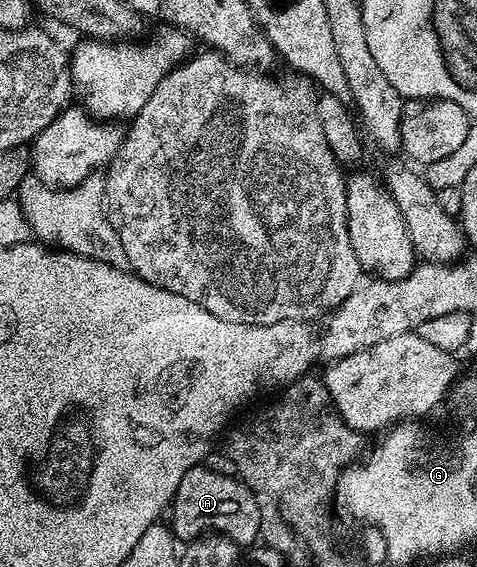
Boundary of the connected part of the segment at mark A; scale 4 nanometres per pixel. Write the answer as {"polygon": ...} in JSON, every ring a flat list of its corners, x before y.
{"polygon":[[197,467,182,475,178,491,170,506,170,529,181,542,187,543,211,532,228,537,238,547,252,547,260,537,260,512,252,490,236,477,218,475,206,467]]}

